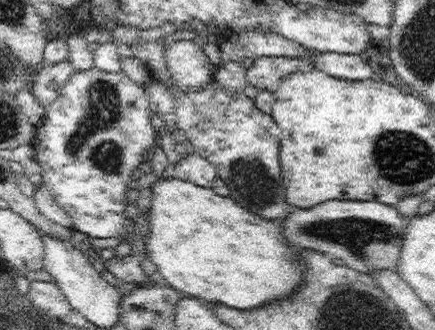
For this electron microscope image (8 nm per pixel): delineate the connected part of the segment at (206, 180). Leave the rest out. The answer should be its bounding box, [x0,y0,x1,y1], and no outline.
[173,153,218,188]

